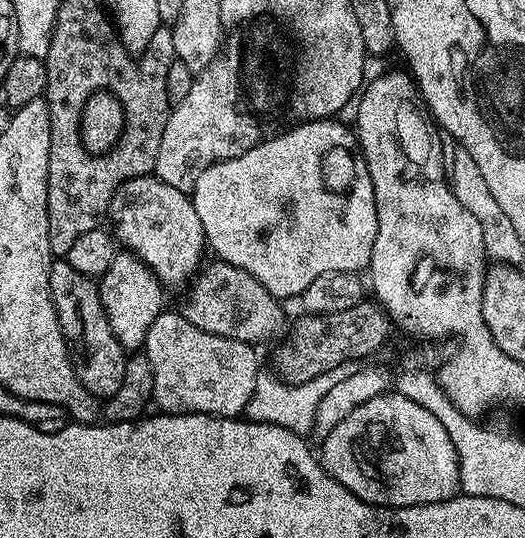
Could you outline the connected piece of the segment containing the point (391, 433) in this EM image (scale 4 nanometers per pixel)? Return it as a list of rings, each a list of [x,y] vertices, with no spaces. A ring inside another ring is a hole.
[[[396,390],[387,391],[379,398],[371,398],[371,402],[363,402],[363,406],[355,406],[355,410],[351,410],[351,414],[347,414],[347,418],[343,418],[343,422],[339,422],[339,426],[335,426],[335,430],[331,430],[331,434],[327,434],[327,438],[320,441],[319,447],[321,447],[321,452],[319,448],[320,462],[327,470],[327,474],[331,474],[331,478],[335,478],[335,482],[339,482],[344,488],[351,490],[351,494],[355,494],[361,500],[366,500],[368,504],[377,504],[381,508],[410,508],[420,504],[452,500],[454,496],[458,495],[461,487],[459,458],[455,446],[451,442],[451,434],[447,434],[447,430],[443,430],[443,422],[439,422],[439,418],[435,418],[435,414],[431,414],[431,410],[425,410],[423,406],[419,406],[419,402],[411,402],[411,398],[407,398]]]

